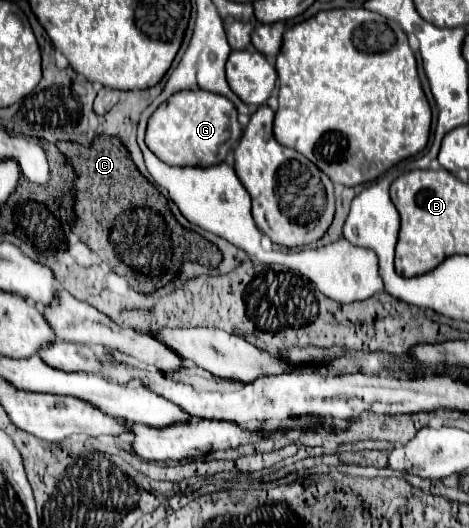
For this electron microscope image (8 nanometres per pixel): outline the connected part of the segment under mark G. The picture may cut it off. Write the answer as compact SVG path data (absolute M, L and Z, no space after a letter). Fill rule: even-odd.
M182 90L162 102L148 120L146 146L170 166L214 166L223 162L242 135L238 112L224 96L206 90Z

